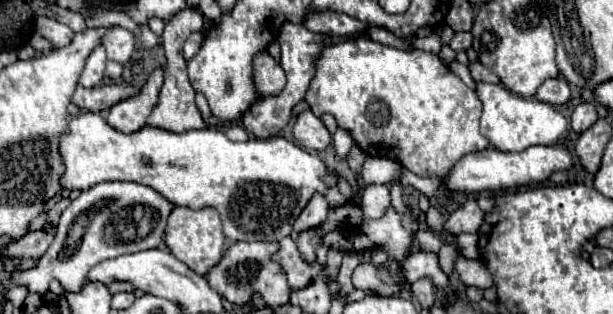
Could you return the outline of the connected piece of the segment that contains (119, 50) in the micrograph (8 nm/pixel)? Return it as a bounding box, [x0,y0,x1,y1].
[103,26,135,62]

